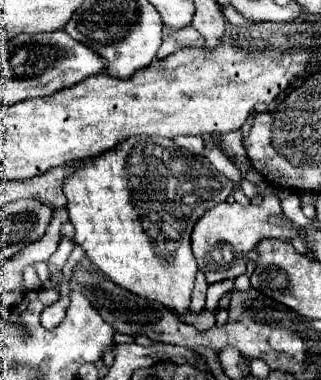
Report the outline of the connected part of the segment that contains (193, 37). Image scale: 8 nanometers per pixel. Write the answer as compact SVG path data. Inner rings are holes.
M193 26L181 28L181 30L173 30L173 28L163 28L163 44L157 52L157 58L165 58L169 54L173 54L177 48L187 48L187 46L203 46L203 36L199 36L199 32L193 30Z

